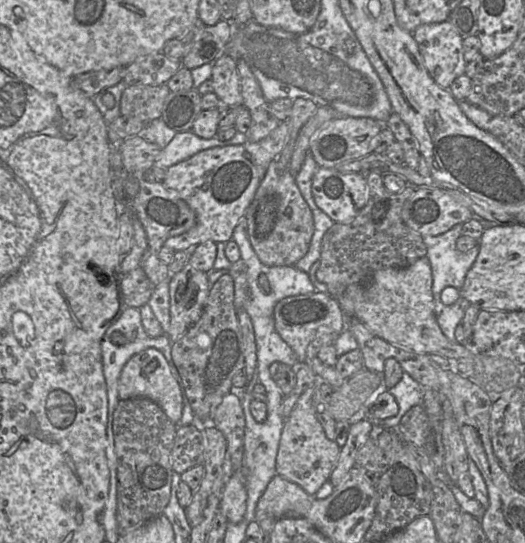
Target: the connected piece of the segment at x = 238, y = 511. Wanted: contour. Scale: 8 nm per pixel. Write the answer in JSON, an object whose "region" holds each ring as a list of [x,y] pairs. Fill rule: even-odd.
{"region":[[[233,473],[223,489],[219,511],[229,524],[241,522],[247,510],[247,490],[239,473]]]}

